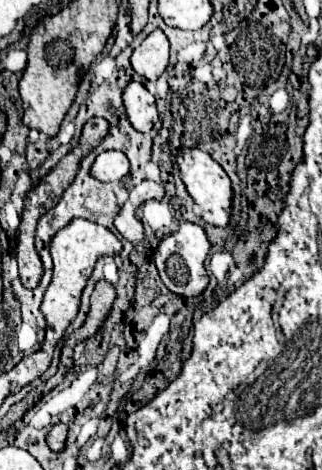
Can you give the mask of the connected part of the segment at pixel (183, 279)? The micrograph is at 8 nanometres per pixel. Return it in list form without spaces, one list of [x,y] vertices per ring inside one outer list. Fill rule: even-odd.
[[[181,222],[179,224],[179,230],[177,232],[171,232],[167,234],[155,254],[153,254],[153,260],[155,260],[155,266],[159,270],[159,276],[163,280],[163,284],[173,292],[173,294],[179,294],[179,296],[185,296],[185,298],[191,298],[191,296],[197,296],[205,290],[205,286],[209,284],[209,276],[205,272],[205,258],[211,250],[211,244],[207,240],[207,234],[205,230],[199,226],[199,224],[193,224],[193,222]],[[169,258],[179,258],[179,264],[175,266],[167,266],[167,260]]]

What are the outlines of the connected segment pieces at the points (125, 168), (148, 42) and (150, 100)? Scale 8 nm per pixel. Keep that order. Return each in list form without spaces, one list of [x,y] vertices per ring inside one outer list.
[[[109,150],[109,152],[101,152],[95,162],[91,164],[89,174],[93,178],[97,178],[99,182],[113,182],[113,180],[121,180],[123,176],[129,174],[129,162],[127,156],[123,152],[117,150]]]
[[[153,30],[131,54],[133,70],[147,78],[157,80],[169,62],[169,42],[161,30]]]
[[[141,82],[127,84],[127,88],[123,90],[123,104],[131,126],[139,132],[149,132],[159,118],[155,98],[147,92],[147,88]]]

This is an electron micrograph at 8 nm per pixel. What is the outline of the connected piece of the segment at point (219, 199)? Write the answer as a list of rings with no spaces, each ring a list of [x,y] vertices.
[[[181,148],[175,156],[181,180],[189,192],[189,196],[203,208],[203,220],[213,226],[227,226],[229,224],[229,208],[231,208],[231,180],[225,170],[209,156],[209,152],[201,148]]]

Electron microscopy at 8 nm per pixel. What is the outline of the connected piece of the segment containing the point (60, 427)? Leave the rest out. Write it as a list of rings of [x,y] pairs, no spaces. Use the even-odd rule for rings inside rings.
[[[59,422],[59,424],[55,424],[55,426],[49,430],[49,434],[47,434],[47,444],[49,444],[51,450],[59,452],[59,450],[63,450],[63,446],[65,446],[65,438],[67,438],[67,426]]]

